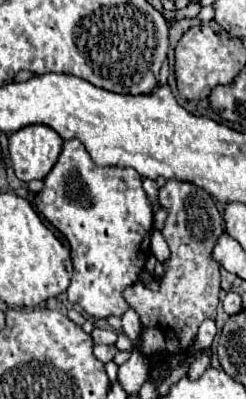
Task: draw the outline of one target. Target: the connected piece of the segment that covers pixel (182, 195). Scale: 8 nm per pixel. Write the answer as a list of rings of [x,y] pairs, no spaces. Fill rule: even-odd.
[[[169,179],[159,189],[161,207],[169,209],[169,217],[163,227],[163,235],[171,247],[171,259],[165,263],[165,277],[157,292],[144,288],[138,282],[125,289],[123,297],[131,309],[145,313],[141,315],[141,351],[147,357],[163,357],[175,353],[187,353],[199,325],[205,319],[215,319],[219,305],[219,265],[209,257],[211,247],[223,233],[223,219],[215,207],[213,197],[187,181]]]

